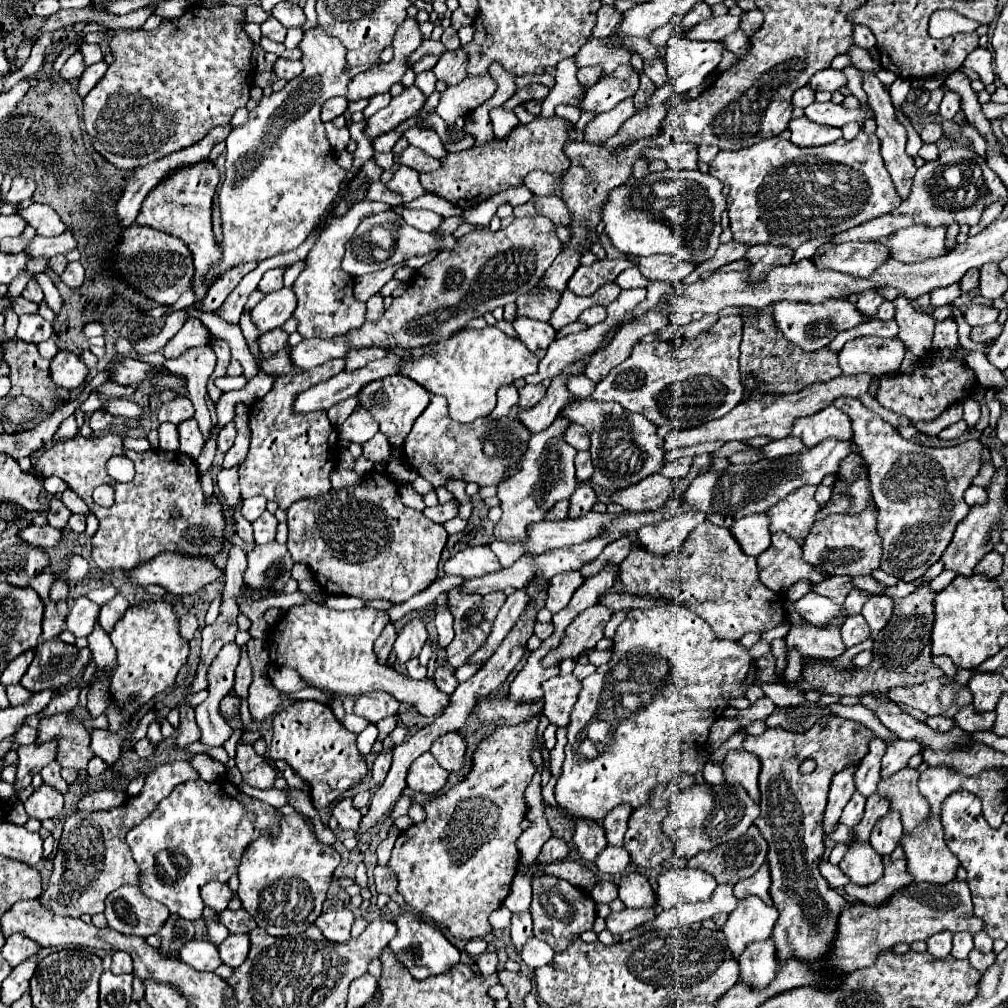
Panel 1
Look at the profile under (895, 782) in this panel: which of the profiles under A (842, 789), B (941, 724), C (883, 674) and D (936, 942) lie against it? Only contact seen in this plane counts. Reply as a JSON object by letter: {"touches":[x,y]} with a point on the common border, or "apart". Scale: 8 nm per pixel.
{"A":"apart","B":"apart","C":"apart","D":"apart"}

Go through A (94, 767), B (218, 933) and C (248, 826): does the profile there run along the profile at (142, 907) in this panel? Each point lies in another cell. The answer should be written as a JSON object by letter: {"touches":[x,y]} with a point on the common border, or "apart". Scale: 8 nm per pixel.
{"A":"apart","B":"apart","C":{"touches":[153,899]}}

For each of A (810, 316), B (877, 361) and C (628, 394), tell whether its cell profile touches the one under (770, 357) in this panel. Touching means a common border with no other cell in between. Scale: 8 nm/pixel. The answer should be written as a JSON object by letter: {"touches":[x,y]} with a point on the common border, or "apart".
{"A":{"touches":[787,339]},"B":{"touches":[838,364]},"C":{"touches":[739,349]}}

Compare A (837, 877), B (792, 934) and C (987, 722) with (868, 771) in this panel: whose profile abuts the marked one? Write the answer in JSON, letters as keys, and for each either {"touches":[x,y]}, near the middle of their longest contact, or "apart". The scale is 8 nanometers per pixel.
{"A":"apart","B":{"touches":[868,748]},"C":"apart"}

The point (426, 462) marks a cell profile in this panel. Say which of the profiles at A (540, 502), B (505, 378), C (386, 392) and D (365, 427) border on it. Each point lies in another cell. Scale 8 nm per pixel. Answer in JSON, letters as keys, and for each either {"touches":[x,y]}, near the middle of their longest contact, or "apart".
{"A":{"touches":[516,462]},"B":{"touches":[450,416]},"C":{"touches":[414,421]},"D":"apart"}

